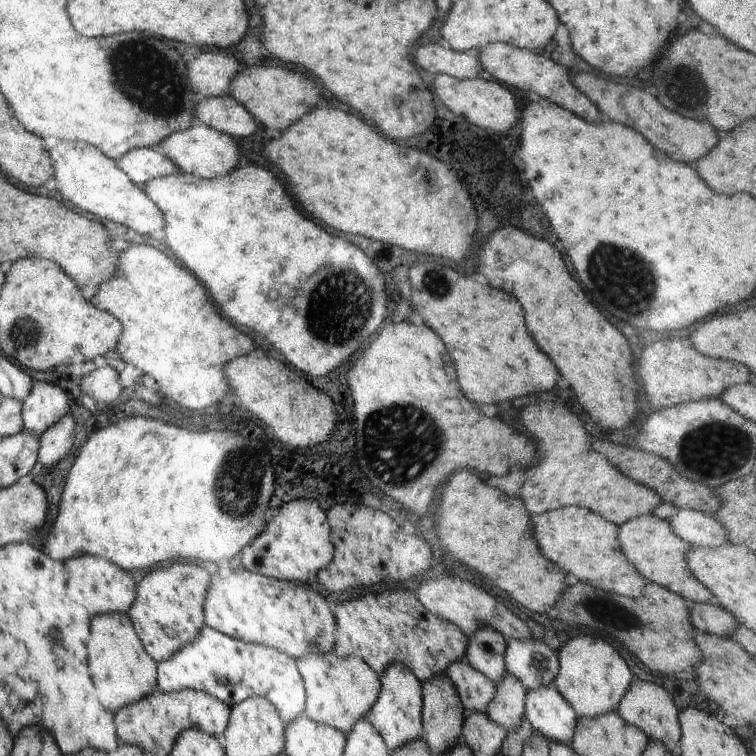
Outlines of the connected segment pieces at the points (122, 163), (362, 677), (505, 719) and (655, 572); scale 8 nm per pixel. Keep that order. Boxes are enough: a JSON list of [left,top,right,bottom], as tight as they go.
[[113,148,181,188],[298,652,381,734],[485,672,526,731],[617,513,714,603]]

